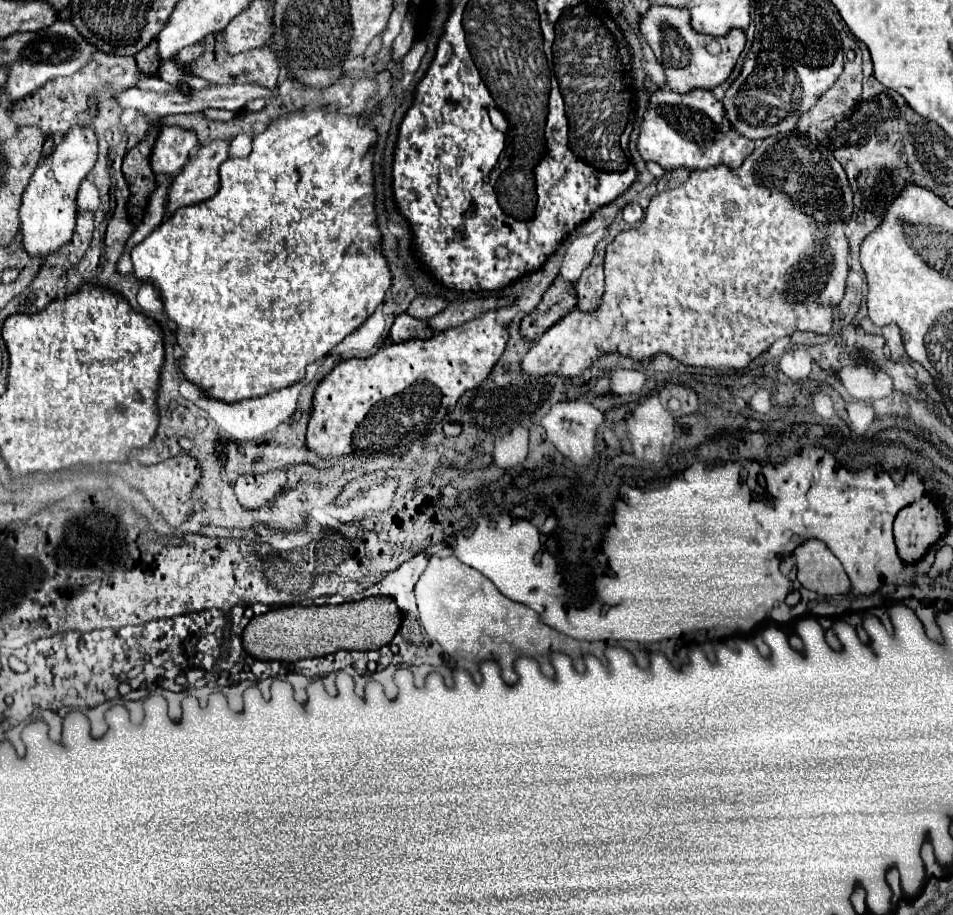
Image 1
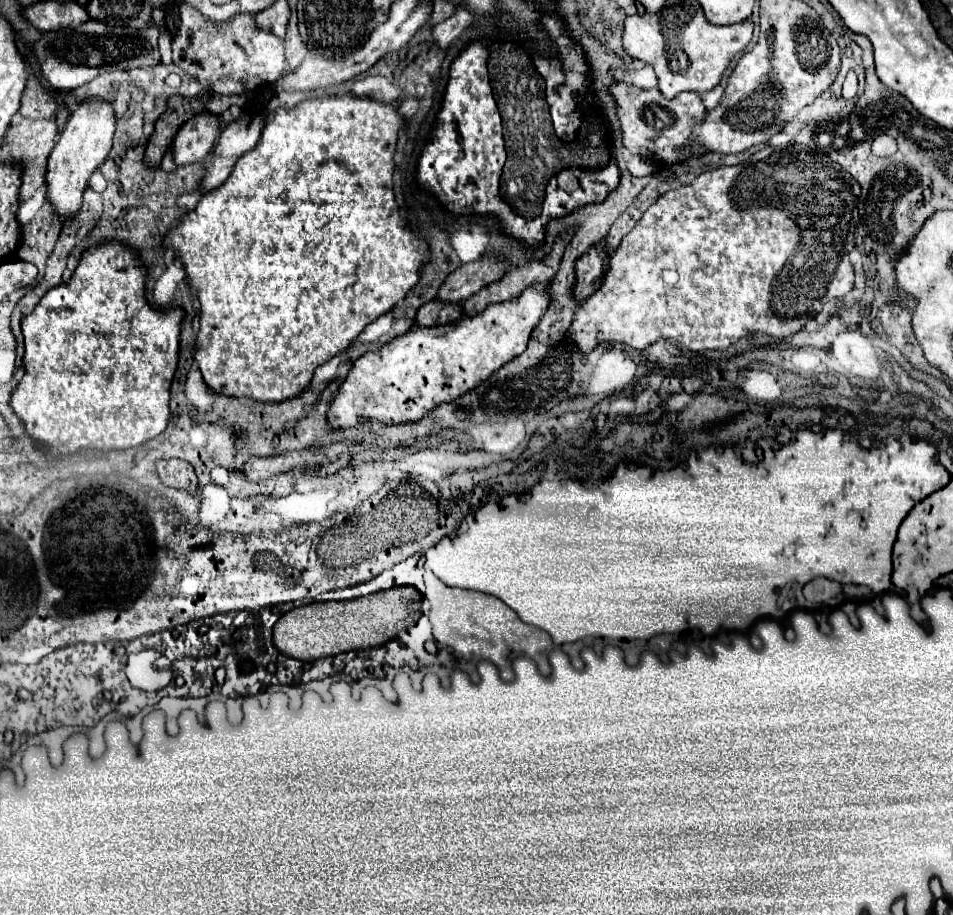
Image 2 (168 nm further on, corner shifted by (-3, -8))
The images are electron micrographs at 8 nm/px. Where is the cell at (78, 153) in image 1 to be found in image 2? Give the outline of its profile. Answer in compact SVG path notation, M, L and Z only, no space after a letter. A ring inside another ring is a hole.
M92 98L82 102L70 114L58 138L58 144L50 152L46 168L46 198L52 206L54 216L58 216L62 222L76 218L76 214L80 212L84 188L88 186L88 180L94 174L94 170L98 170L106 160L112 148L112 136L114 136L114 112L108 102Z

